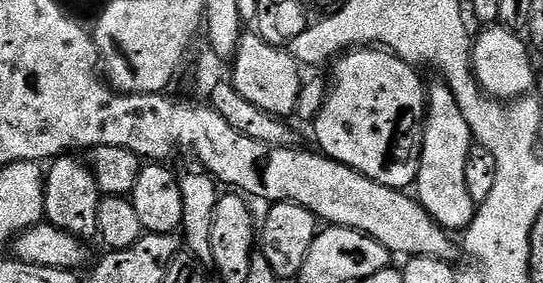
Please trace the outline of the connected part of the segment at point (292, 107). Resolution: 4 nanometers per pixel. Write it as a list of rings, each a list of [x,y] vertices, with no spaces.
[[[253,31],[243,32],[238,50],[232,58],[234,64],[234,78],[232,84],[248,103],[268,111],[274,117],[290,119],[295,116],[298,107],[298,96],[304,84],[301,77],[300,66],[295,57],[288,55],[284,50],[269,45],[260,39]]]

